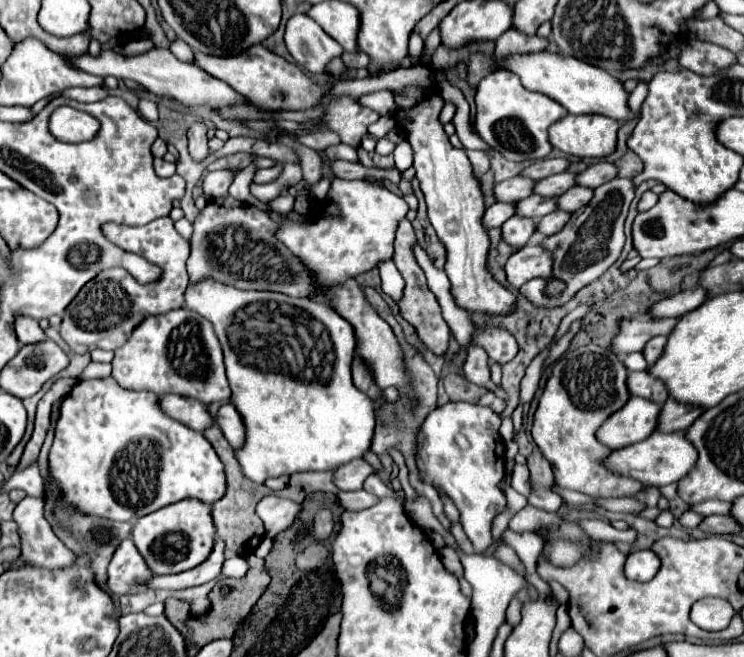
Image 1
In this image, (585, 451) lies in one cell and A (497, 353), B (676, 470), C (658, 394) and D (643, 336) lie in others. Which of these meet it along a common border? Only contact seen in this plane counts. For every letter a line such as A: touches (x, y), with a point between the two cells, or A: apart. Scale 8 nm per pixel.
A: apart
B: touches (622, 474)
C: touches (627, 386)
D: touches (614, 352)

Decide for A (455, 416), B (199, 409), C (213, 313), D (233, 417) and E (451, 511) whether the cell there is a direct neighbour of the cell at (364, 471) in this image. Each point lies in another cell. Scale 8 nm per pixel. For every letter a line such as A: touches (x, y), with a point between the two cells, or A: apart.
A: apart
B: apart
C: touches (348, 461)
D: apart
E: apart

